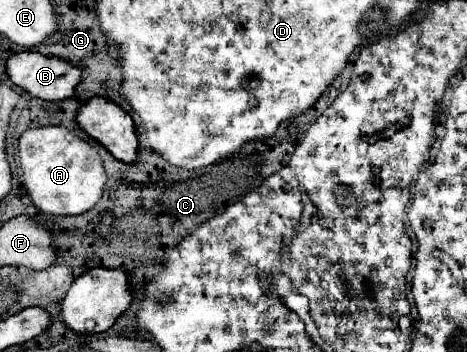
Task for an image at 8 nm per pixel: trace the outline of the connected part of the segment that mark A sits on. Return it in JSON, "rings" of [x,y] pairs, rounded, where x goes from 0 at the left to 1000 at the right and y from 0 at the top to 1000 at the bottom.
{"rings":[[[92,358],[49,375],[41,392],[41,460],[49,523],[71,580],[118,614],[165,614],[191,602],[225,534],[225,483],[208,426],[139,358]]]}

